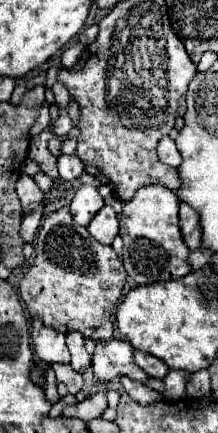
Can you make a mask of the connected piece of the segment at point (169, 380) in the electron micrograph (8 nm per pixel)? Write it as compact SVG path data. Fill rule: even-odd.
M169 370L169 374L163 378L165 392L163 396L167 400L181 400L187 396L187 382L191 378L191 372L185 370Z

